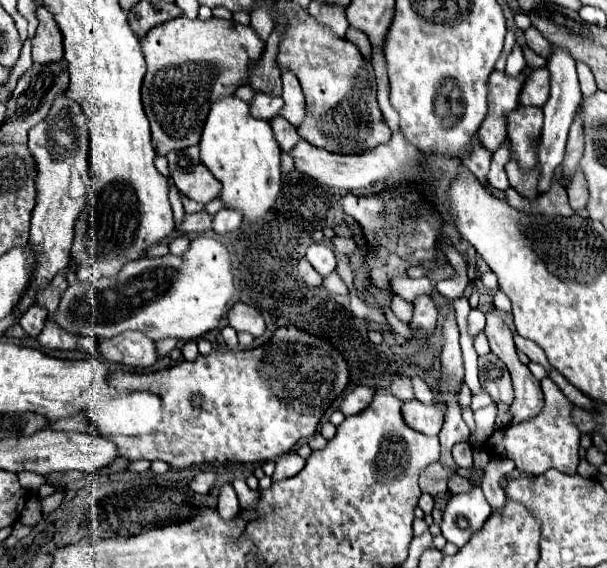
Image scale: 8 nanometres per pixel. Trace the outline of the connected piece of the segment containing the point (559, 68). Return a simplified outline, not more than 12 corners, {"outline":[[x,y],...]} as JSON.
{"outline":[[555,47],[547,59],[551,97],[543,107],[539,191],[565,155],[581,105],[575,61]]}

